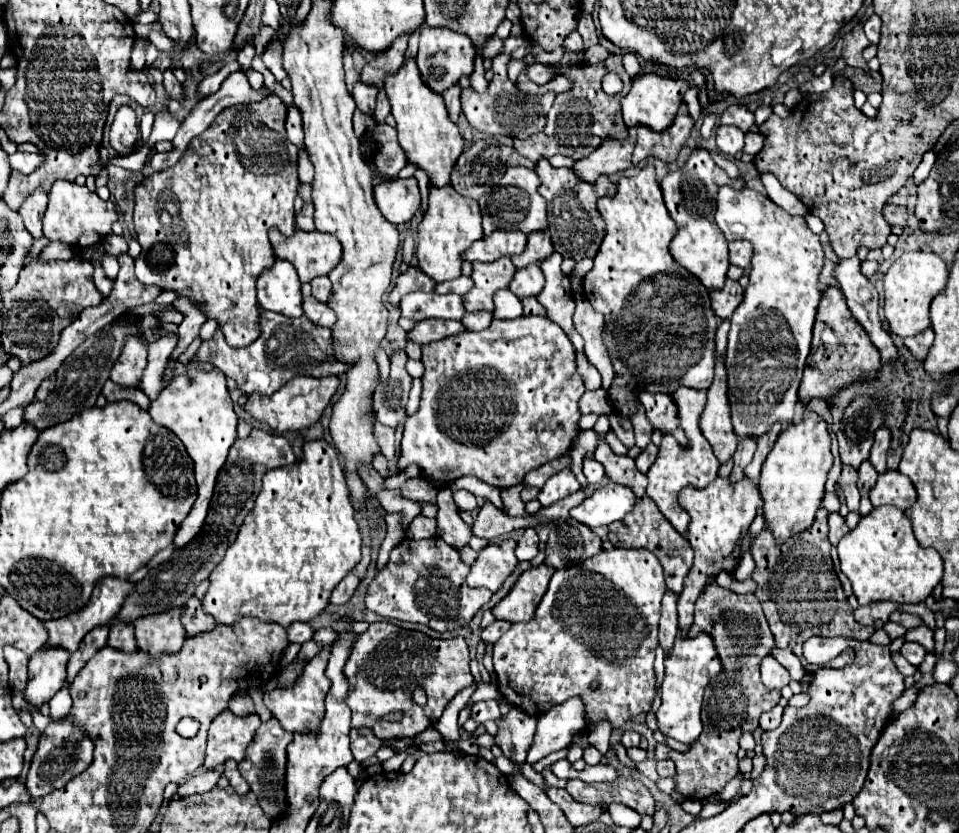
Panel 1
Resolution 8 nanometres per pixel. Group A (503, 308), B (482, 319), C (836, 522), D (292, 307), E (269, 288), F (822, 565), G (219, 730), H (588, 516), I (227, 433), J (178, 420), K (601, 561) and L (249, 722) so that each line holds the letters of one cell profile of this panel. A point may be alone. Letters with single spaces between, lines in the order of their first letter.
A
B
C
D E
F
G L
H
I J
K

